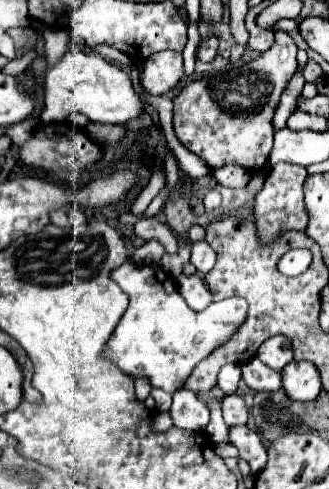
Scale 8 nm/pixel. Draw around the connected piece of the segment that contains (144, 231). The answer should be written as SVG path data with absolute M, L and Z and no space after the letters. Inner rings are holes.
M142 218L136 222L136 234L144 240L158 240L168 254L176 254L178 252L178 238L174 236L174 232L170 230L168 224L158 222L156 218Z

